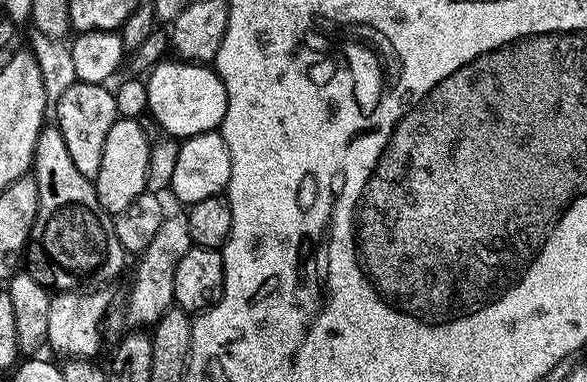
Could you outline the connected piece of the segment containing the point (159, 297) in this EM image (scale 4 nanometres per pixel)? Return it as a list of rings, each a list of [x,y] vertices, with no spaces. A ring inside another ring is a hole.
[[[166,214],[160,228],[137,257],[138,270],[134,274],[134,282],[130,286],[130,301],[126,304],[126,320],[131,329],[149,329],[164,315],[169,308],[175,307],[174,291],[176,290],[176,262],[188,254],[191,247],[188,234],[188,218],[185,214]]]

